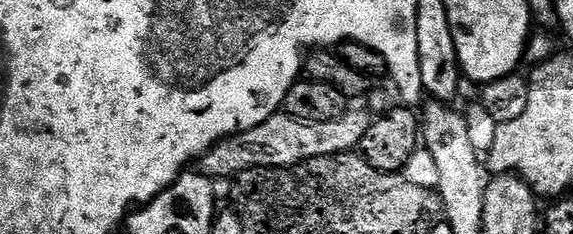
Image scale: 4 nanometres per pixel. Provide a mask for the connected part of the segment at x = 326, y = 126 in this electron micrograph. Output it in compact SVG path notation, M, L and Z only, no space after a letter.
M353 108L346 109L340 118L326 122L304 122L290 114L278 112L247 132L233 134L222 142L216 142L213 149L201 155L199 170L212 180L229 180L251 166L298 166L300 162L319 156L353 152L360 147L363 136L367 136L370 121L370 115Z

